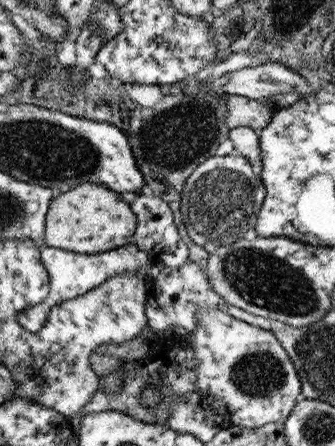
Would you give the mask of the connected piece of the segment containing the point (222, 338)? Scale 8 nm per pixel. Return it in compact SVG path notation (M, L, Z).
M200 307L198 324L191 331L189 343L192 347L195 384L198 392L202 395L204 404L209 405L226 426L255 429L270 423L284 421L302 397L301 380L297 375L297 370L272 331L235 319L220 309Z

